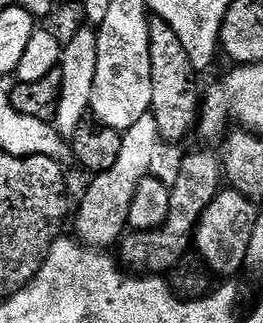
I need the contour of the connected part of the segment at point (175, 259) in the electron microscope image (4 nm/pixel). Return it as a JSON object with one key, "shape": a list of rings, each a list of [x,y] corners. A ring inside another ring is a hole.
{"shape":[[[191,154],[183,162],[175,182],[170,183],[169,216],[158,230],[131,230],[124,233],[118,243],[117,258],[124,267],[132,266],[132,271],[142,272],[147,276],[163,276],[175,269],[179,261],[186,256],[193,246],[195,227],[198,226],[205,208],[224,185],[223,168],[218,157],[211,154]]]}

